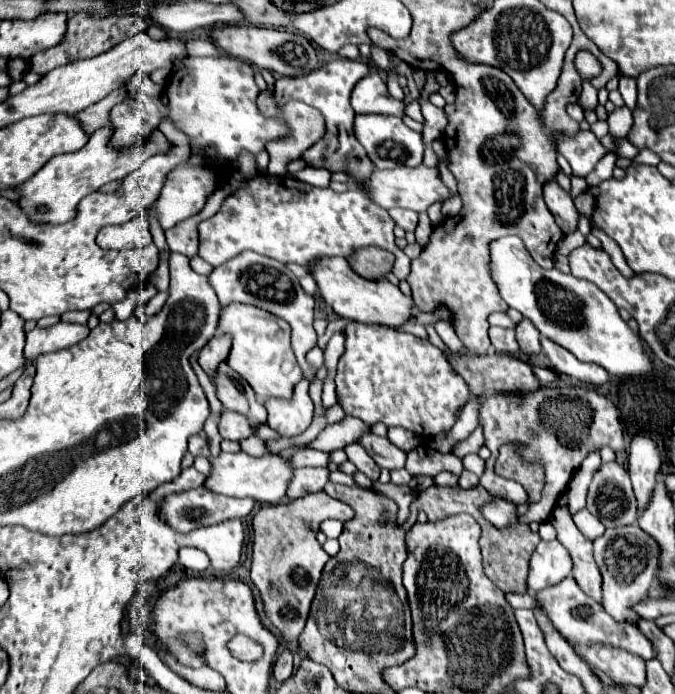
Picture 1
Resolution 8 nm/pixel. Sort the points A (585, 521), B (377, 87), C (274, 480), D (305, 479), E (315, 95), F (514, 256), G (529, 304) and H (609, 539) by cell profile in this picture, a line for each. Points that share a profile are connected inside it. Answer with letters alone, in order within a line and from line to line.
A
B
C
D
E
F G
H

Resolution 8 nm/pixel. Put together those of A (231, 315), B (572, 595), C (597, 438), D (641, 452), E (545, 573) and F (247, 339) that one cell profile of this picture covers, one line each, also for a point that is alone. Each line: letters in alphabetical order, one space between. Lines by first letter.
A F
B
C
D
E

